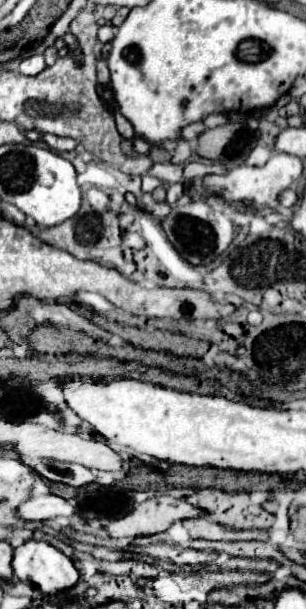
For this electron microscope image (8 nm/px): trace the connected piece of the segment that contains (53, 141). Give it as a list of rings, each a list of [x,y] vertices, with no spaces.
[[[46,133],[46,135],[42,135],[42,139],[44,139],[44,143],[50,147],[50,149],[54,149],[54,151],[72,151],[72,149],[76,149],[76,141],[74,139],[70,139],[70,137],[58,137],[58,135],[50,135],[50,133]]]

